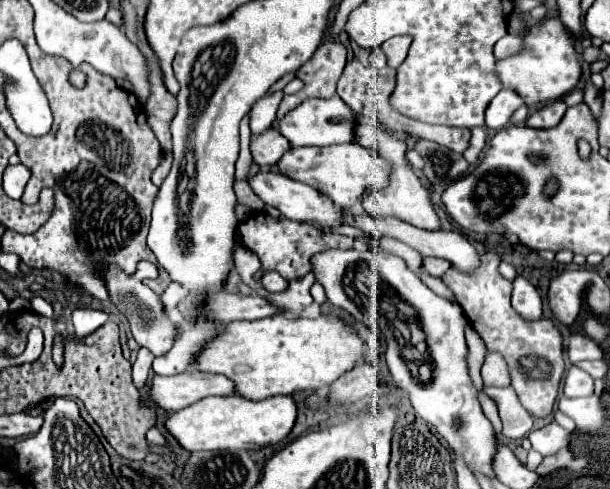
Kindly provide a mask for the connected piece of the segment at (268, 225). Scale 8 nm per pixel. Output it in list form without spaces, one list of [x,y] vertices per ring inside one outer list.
[[[260,213],[256,217],[250,217],[248,221],[242,223],[242,227],[238,227],[242,243],[254,251],[258,255],[258,259],[262,261],[262,269],[274,269],[278,271],[286,281],[292,279],[300,279],[310,271],[310,257],[318,251],[326,251],[326,249],[351,249],[355,239],[344,235],[332,235],[332,233],[322,233],[306,223],[296,223],[296,221],[276,221],[272,217],[268,217],[266,213]]]

